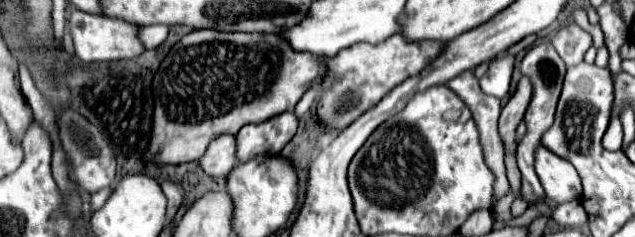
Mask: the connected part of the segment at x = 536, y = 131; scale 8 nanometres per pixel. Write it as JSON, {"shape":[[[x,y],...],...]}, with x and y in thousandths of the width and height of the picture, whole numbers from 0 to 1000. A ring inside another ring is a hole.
{"shape":[[[854,173],[854,181],[844,181],[841,198],[831,207],[831,224],[825,232],[822,249],[822,316],[835,325],[838,342],[838,367],[841,367],[841,401],[838,401],[838,426],[831,443],[831,468],[828,468],[828,570],[816,595],[816,637],[813,637],[813,671],[816,671],[816,713],[822,730],[822,797],[819,797],[819,823],[828,840],[828,848],[844,848],[850,831],[857,831],[857,797],[847,764],[847,738],[841,722],[841,646],[850,612],[850,586],[854,570],[860,561],[860,544],[869,536],[872,519],[872,468],[876,468],[876,435],[879,435],[879,409],[882,409],[882,376],[885,376],[885,333],[888,333],[888,308],[891,308],[891,283],[888,283],[888,257],[882,249],[882,232],[876,224],[876,207],[869,198],[866,173]]]}

